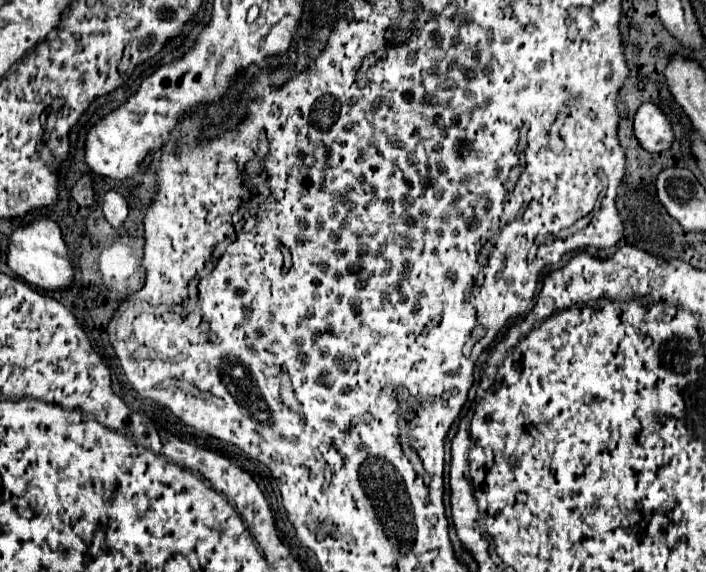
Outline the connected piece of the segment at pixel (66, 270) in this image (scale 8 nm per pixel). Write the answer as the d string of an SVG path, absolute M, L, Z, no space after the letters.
M47 218L35 220L31 226L17 228L13 232L13 242L9 244L9 268L27 284L43 288L47 292L71 288L75 276L73 260L67 254L67 244L63 240L61 228Z

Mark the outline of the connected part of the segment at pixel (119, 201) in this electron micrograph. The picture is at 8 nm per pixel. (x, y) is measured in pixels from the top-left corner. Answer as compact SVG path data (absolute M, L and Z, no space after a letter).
M107 192L105 194L105 200L103 200L103 214L107 218L107 222L113 226L113 228L119 228L123 226L123 222L127 220L127 202L125 198L119 194L119 192Z

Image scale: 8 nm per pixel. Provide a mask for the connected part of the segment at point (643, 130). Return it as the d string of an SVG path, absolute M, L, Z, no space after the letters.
M643 104L633 118L633 132L647 152L663 152L673 144L669 118L655 104Z

